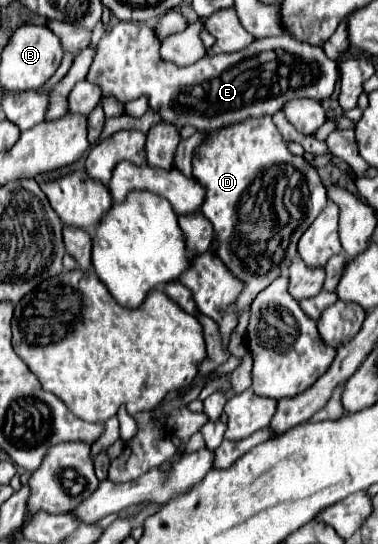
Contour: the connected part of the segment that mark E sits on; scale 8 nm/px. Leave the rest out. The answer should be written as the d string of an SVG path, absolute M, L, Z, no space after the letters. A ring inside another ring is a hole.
M121 21L101 37L87 79L99 85L105 95L115 95L123 103L149 95L149 107L161 111L165 123L175 127L193 125L209 133L247 119L271 117L283 111L291 99L329 99L337 83L337 63L321 47L289 35L255 39L237 53L205 55L187 67L161 61L159 45L151 27Z

